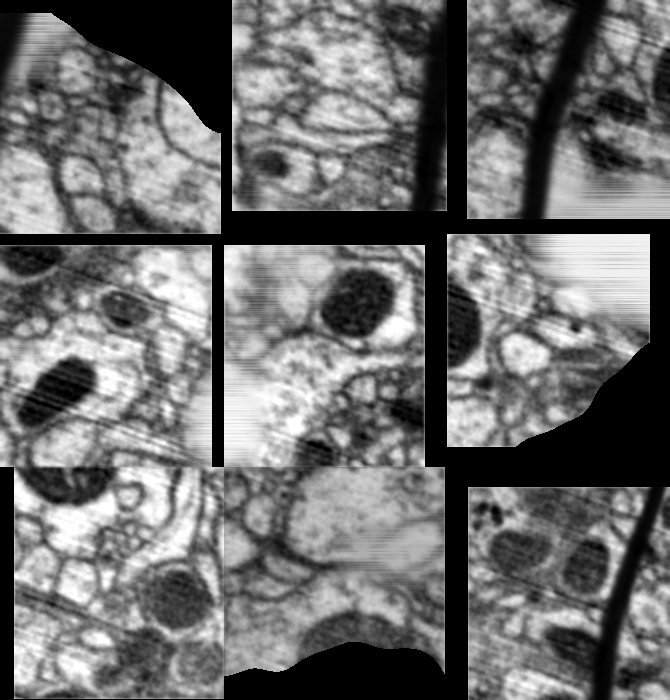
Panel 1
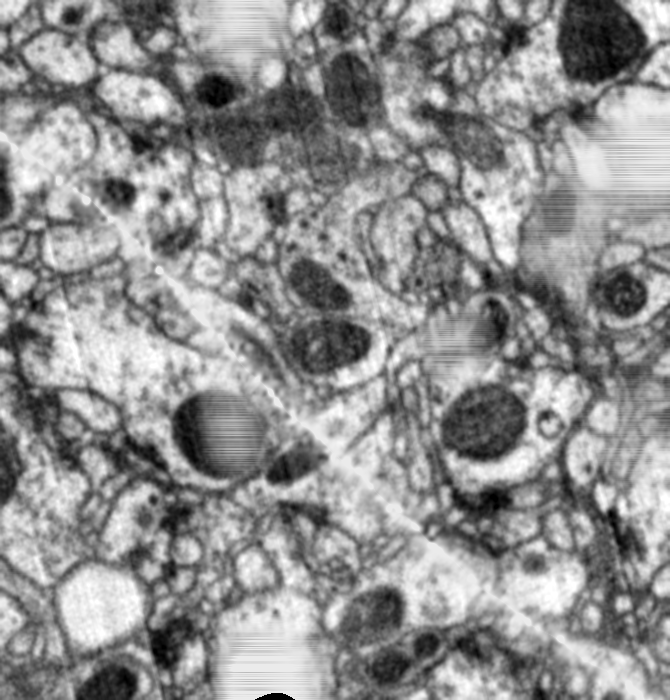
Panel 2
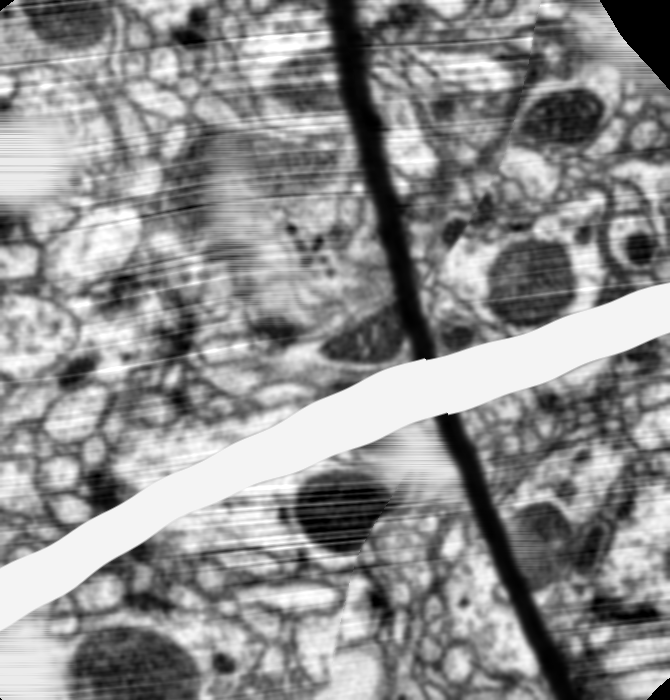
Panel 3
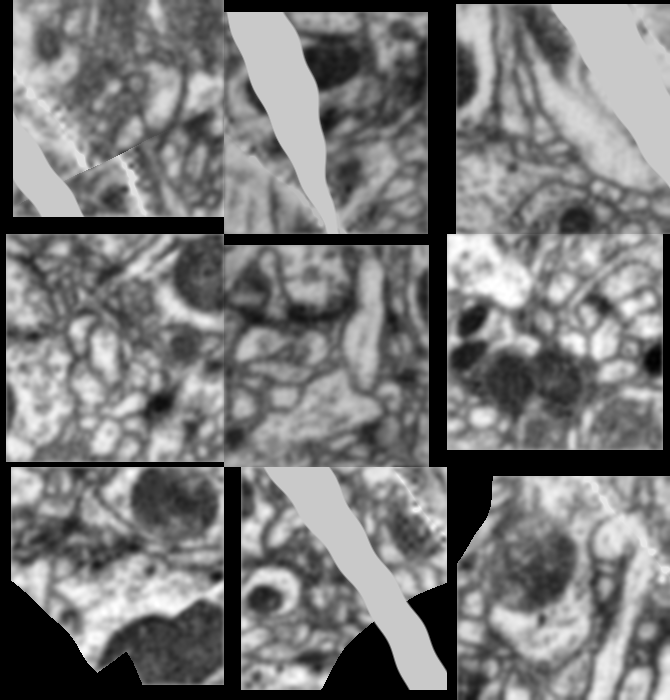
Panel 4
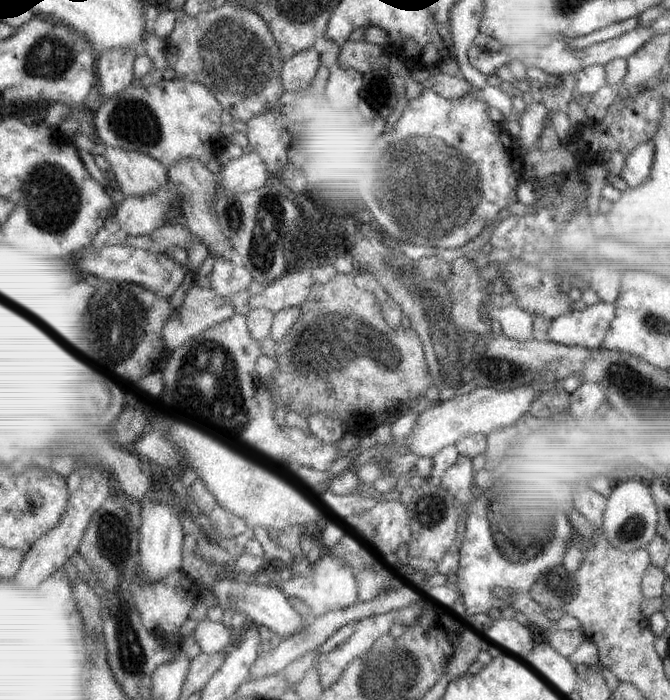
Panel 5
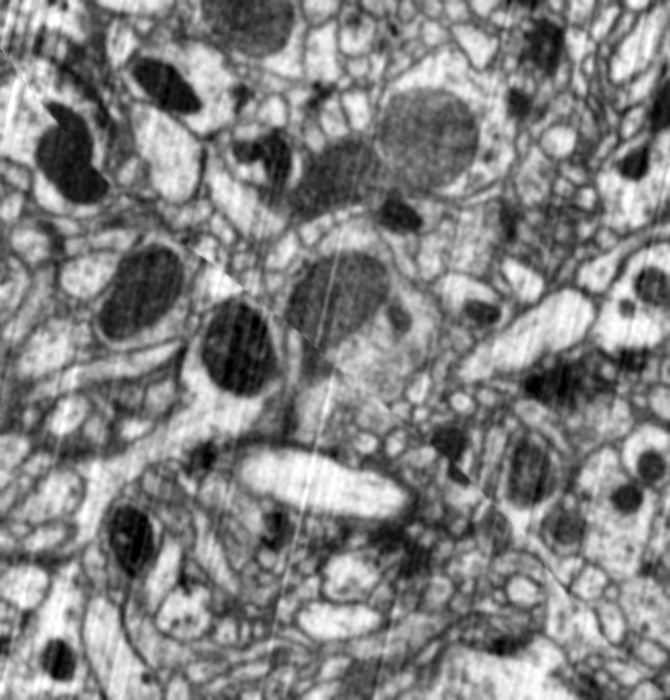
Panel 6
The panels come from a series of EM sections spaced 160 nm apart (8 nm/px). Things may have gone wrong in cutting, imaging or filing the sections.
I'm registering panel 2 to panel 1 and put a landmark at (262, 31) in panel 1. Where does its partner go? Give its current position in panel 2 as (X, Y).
(472, 113)

